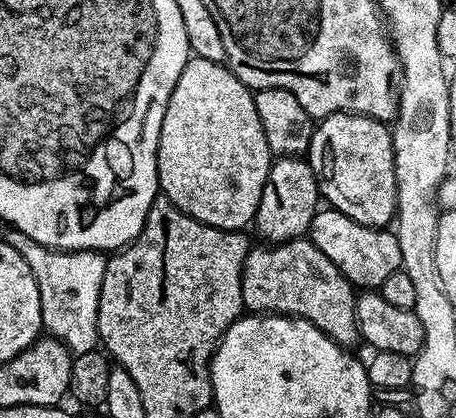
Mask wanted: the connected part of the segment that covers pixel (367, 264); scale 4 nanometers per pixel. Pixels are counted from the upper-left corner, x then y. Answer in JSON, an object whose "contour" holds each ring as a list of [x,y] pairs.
{"contour":[[[333,208],[319,209],[310,225],[308,237],[355,288],[380,288],[392,272],[402,268],[400,244],[393,229],[365,226]]]}

